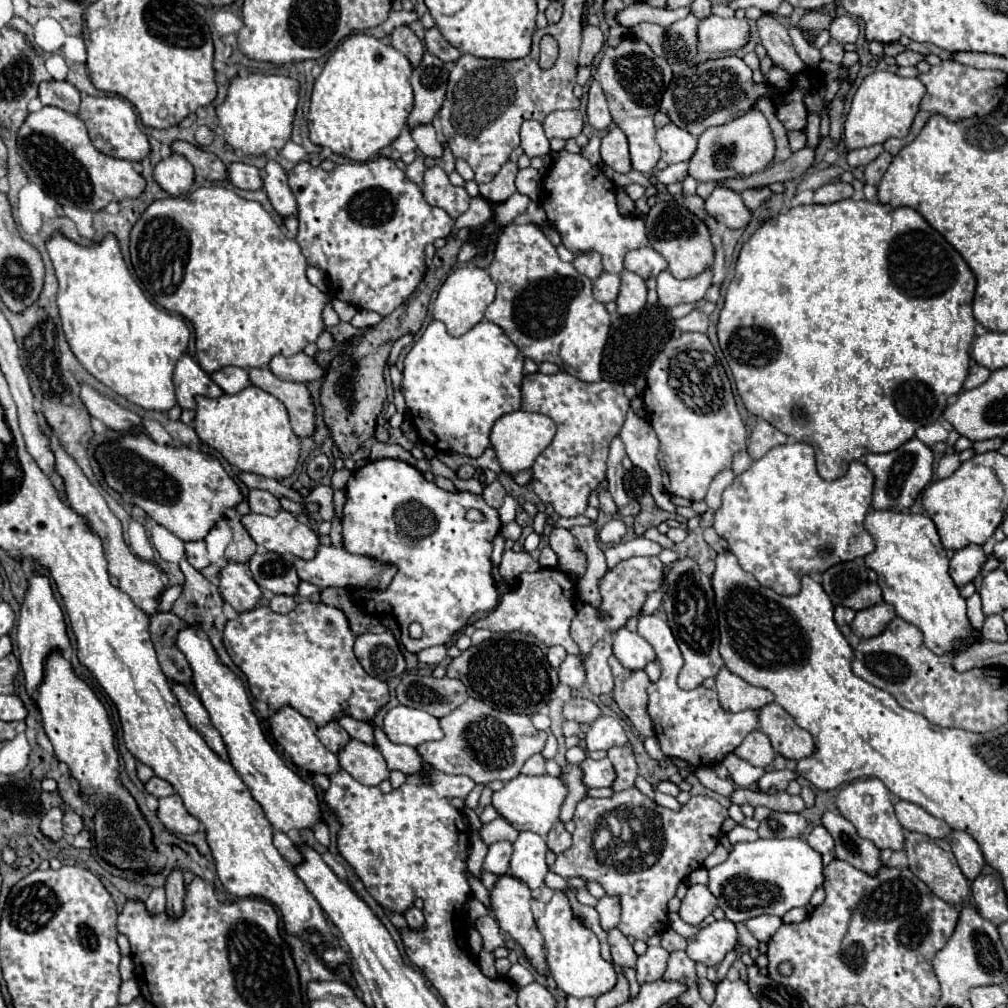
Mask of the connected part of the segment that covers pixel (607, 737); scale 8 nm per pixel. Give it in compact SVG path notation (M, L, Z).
M601 716L591 724L585 742L587 742L587 750L593 752L593 750L609 750L613 746L625 746L629 738L617 718Z

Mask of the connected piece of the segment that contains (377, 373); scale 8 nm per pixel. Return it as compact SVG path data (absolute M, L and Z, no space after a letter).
M463 228L457 232L457 236L453 240L447 240L447 244L435 252L433 264L431 264L427 276L423 278L423 282L417 286L417 292L413 292L401 306L397 306L389 316L385 316L381 324L371 328L361 340L353 340L353 346L349 350L345 350L345 354L333 358L331 370L323 380L321 404L325 408L323 416L331 428L331 436L343 454L353 454L367 438L371 438L375 434L377 416L381 414L383 404L387 400L383 368L387 364L389 350L397 338L405 336L407 332L415 334L421 328L421 324L427 316L427 306L429 306L433 290L441 284L441 280L457 264L457 254L467 238L469 238L469 228Z

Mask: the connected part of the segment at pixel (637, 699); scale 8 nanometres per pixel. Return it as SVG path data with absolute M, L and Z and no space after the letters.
M615 656L609 658L609 666L615 676L615 690L613 690L613 700L621 708L621 712L633 722L637 732L641 736L653 736L653 726L647 716L647 686L649 686L649 676L645 670L627 670L625 666L619 664Z

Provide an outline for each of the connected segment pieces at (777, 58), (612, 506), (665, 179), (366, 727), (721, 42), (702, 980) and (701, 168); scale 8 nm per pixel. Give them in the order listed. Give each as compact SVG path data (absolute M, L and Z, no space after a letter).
M763 14L757 20L757 28L761 44L765 46L767 54L775 64L783 66L791 76L805 70L805 62L797 56L791 38L787 34L787 28L773 14Z
M599 492L599 502L601 502L601 506L599 506L599 510L601 512L605 512L605 514L611 514L611 516L615 516L619 510L617 510L617 504L613 502L613 498L609 496L609 492Z
M677 162L677 164L669 164L665 170L657 172L657 182L661 184L673 184L673 182L683 182L687 176L687 164L685 162Z
M343 716L343 718L339 720L339 724L347 730L347 734L349 734L351 738L361 740L361 742L365 742L365 744L369 744L369 746L375 746L375 740L373 740L373 726L371 726L371 724L359 722L359 720L351 718L351 716Z
M709 16L699 22L697 36L699 36L699 48L705 52L737 50L747 44L749 24L747 20L739 18Z
M696 963L700 995L707 1004L711 1005L715 999L715 984L707 979L707 970L708 967L703 963Z
M753 108L741 118L735 118L723 126L707 128L699 136L699 146L689 160L689 176L697 182L717 182L725 178L745 178L753 172L765 170L775 156L775 140L765 116Z

